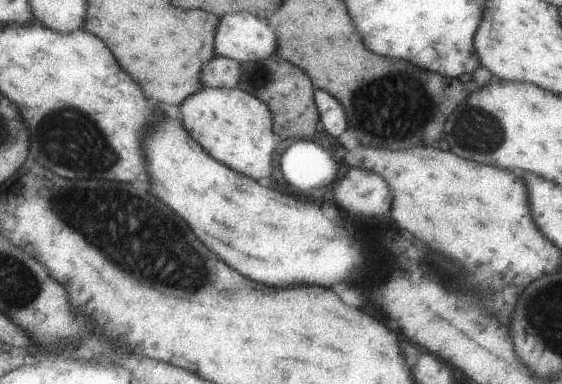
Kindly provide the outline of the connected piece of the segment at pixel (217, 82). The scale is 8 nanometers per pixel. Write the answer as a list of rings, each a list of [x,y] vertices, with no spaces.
[[[215,56],[202,69],[205,88],[235,88],[239,81],[241,63],[225,56]]]

